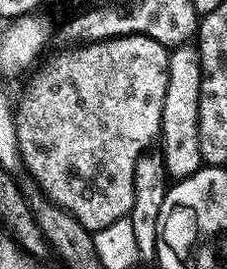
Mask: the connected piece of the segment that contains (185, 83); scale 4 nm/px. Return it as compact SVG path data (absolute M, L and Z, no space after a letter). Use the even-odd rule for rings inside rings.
M183 44L173 47L168 60L168 92L164 92L160 153L166 165L166 173L174 180L192 176L204 165L200 152L201 83L202 57L197 45Z

